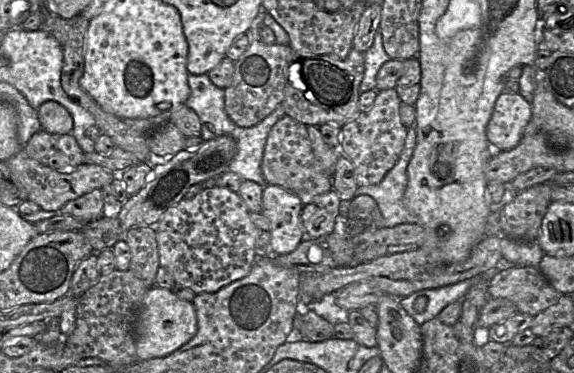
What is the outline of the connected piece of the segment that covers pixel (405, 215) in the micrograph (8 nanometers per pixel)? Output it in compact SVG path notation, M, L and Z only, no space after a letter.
M415 125L407 128L407 137L403 150L395 165L375 185L357 187L355 196L369 195L377 203L383 216L384 228L415 222L414 215L404 203L407 187L407 166L412 158L416 143Z

